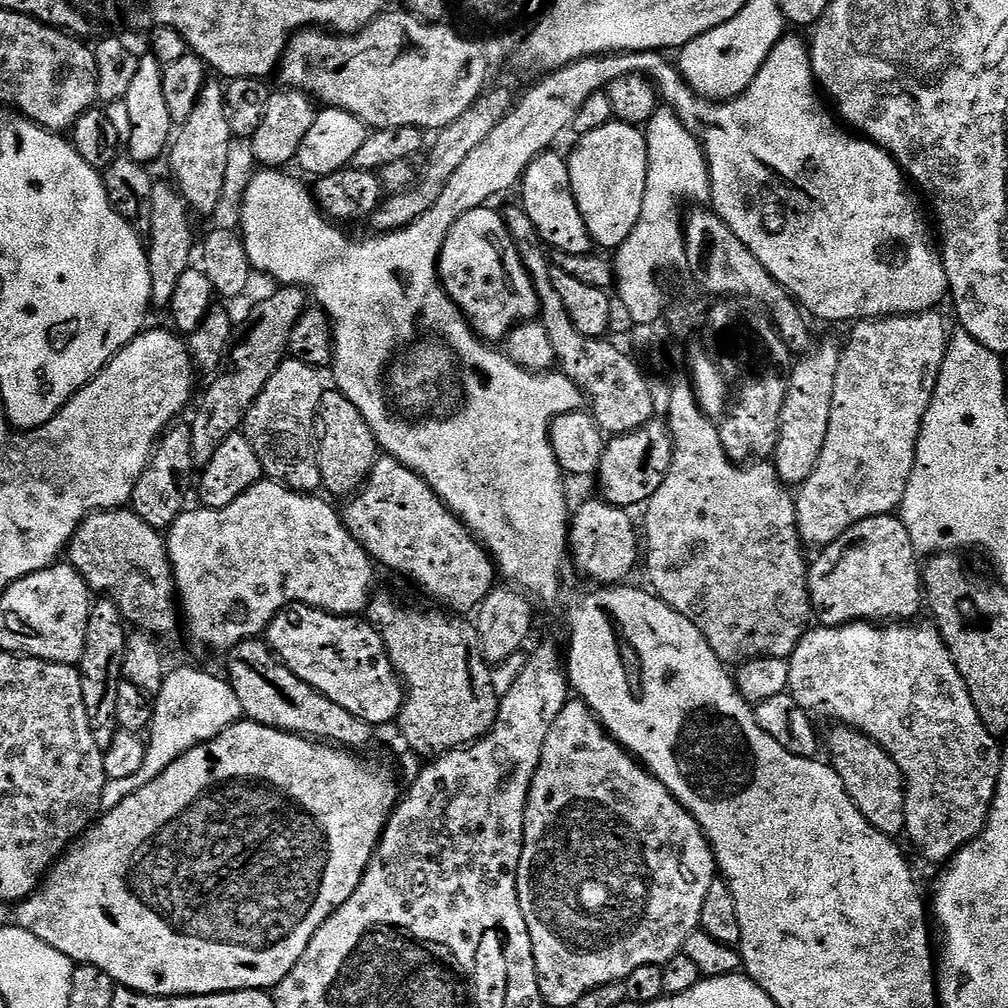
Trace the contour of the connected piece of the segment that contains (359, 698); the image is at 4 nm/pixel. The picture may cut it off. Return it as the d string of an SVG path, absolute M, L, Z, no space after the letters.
M291 603L268 623L266 640L298 678L345 707L352 715L375 726L388 724L400 715L405 685L392 664L380 631L367 619L335 616L309 604Z

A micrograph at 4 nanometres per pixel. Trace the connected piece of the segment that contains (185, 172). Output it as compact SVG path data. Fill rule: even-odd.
M209 79L205 84L198 102L194 106L190 118L185 124L179 125L174 139L170 145L170 157L172 156L172 176L175 187L178 189L184 200L187 201L189 209L193 213L201 212L208 216L220 204L224 196L224 183L228 180L228 163L232 160L232 143L234 137L230 130L230 122L226 118L226 102L224 101L225 85L219 79Z

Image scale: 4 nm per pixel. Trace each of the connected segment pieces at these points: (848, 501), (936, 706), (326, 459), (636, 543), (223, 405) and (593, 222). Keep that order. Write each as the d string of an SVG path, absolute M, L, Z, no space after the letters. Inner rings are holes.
M933 310L915 316L855 321L849 348L845 347L840 355L830 430L822 458L814 474L799 485L796 496L800 535L805 545L830 545L864 519L895 513L904 501L908 479L916 465L920 427L932 401L950 339L950 327L940 314Z
M857 622L855 624L809 627L808 632L798 642L794 654L787 659L789 664L788 687L793 698L799 704L812 710L817 708L822 715L829 716L832 722L846 724L849 728L859 728L872 740L877 740L892 755L894 762L902 770L905 781L910 785L910 833L912 832L912 840L920 847L920 852L926 859L943 865L984 831L984 823L988 821L988 815L996 797L996 787L1000 781L1001 741L993 736L992 731L982 722L982 718L974 706L974 698L970 694L968 683L964 681L964 676L956 664L956 658L948 648L948 643L944 640L944 635L940 632L939 627L935 623L916 623L920 622Z
M328 390L322 398L318 424L322 429L318 443L323 487L329 488L336 496L351 497L359 493L378 459L376 435L372 432L368 419L350 398L346 398L338 390Z
M603 498L588 500L580 509L575 509L570 520L570 556L576 560L576 568L584 576L596 580L600 586L616 586L624 580L636 568L636 559L642 556L642 536L636 533L636 524L632 521L633 513L627 508L619 508L617 504L609 504Z
M281 286L274 298L267 299L250 314L242 332L244 337L240 336L231 345L226 367L215 377L217 380L209 386L208 393L201 398L196 421L190 424L197 465L208 465L218 446L222 446L226 438L237 435L245 427L248 412L254 406L258 394L262 394L274 370L278 370L280 363L289 355L288 337L306 307L305 301L300 301L300 292L301 289L296 286Z
M613 122L579 137L572 156L567 157L572 189L583 210L593 241L609 250L619 248L638 226L648 181L648 142L635 124Z

